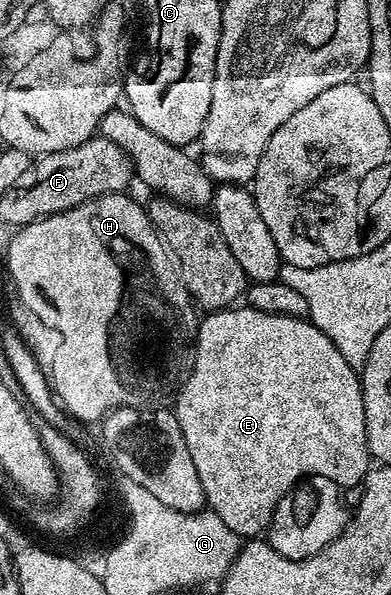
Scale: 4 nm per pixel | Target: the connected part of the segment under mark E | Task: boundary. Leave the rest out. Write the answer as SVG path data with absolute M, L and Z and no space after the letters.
M234 305L225 308L224 311L208 312L200 320L197 329L197 350L194 353L193 368L189 370L189 376L175 395L175 414L179 421L179 429L183 431L187 449L191 451L191 458L195 461L195 470L202 482L208 510L218 514L220 520L240 537L257 537L268 532L279 501L300 480L310 475L318 475L335 481L342 489L353 487L356 483L358 486L364 480L365 474L371 470L362 386L358 372L353 371L351 365L347 365L347 361L343 361L343 353L339 353L339 349L335 349L335 345L331 345L328 337L309 322L308 318L296 319L286 315L259 313L259 309L248 305Z

